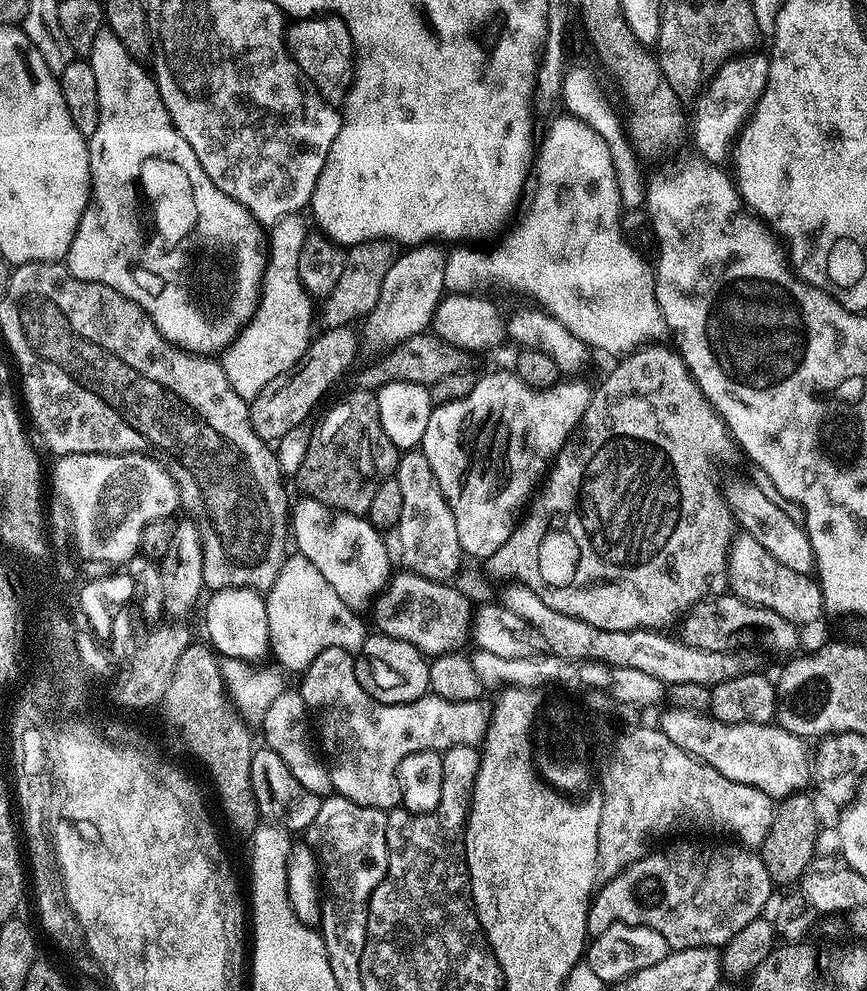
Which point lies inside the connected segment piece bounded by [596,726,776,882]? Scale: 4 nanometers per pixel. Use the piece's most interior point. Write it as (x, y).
(651, 787)

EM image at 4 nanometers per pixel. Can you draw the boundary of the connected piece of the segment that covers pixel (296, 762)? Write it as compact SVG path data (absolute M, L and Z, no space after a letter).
M285 690L270 702L270 710L266 710L262 717L264 723L264 740L263 743L274 750L290 766L290 774L306 786L314 794L321 798L327 797L333 791L331 771L322 759L321 753L314 747L314 740L308 737L308 724L310 728L310 713L304 706L304 700L301 698L299 691Z

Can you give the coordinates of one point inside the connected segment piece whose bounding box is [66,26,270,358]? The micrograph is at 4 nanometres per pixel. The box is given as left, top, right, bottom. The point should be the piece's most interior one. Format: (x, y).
(158, 230)

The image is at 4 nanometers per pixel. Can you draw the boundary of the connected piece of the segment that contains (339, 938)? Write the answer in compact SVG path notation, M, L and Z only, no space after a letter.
M332 794L321 803L314 833L320 839L318 864L322 869L322 927L328 959L353 962L359 957L366 933L366 906L388 873L386 812L383 808L358 806L346 797Z

